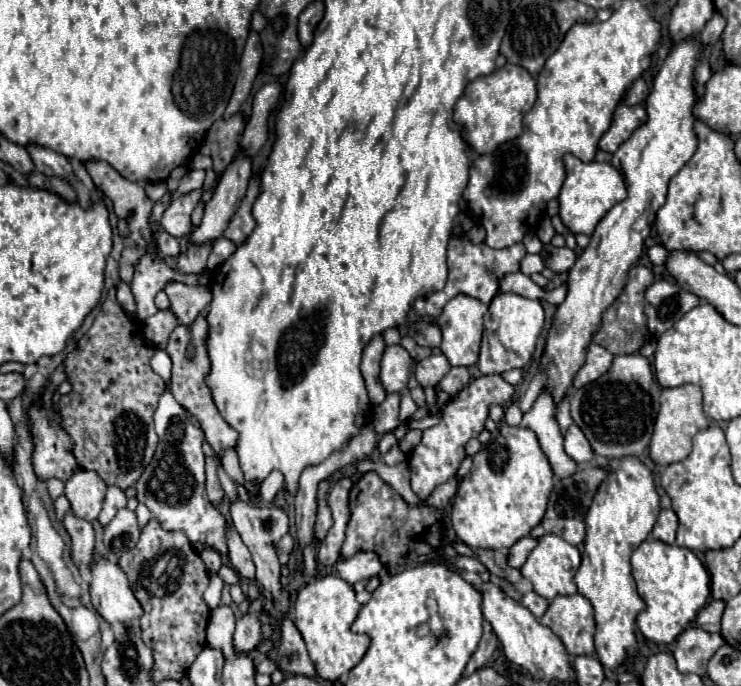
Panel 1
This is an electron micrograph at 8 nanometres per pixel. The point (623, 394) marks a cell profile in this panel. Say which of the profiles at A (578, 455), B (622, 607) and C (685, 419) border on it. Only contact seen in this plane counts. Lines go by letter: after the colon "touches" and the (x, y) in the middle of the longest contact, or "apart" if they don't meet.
A: touches (586, 438)
B: touches (623, 457)
C: touches (655, 420)

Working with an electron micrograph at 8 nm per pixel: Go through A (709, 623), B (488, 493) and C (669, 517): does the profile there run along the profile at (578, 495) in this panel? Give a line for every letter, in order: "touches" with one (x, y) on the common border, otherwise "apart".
A: apart
B: touches (546, 506)
C: apart

